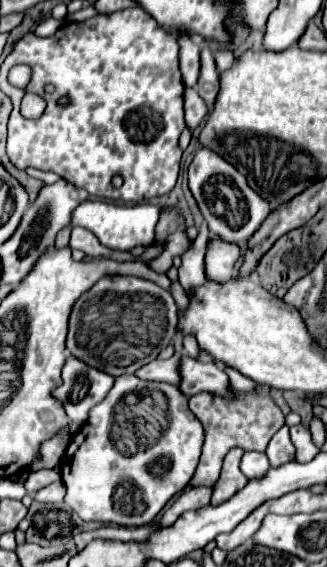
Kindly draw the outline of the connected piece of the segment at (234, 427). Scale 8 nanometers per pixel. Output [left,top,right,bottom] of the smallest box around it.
[190,386,284,486]

